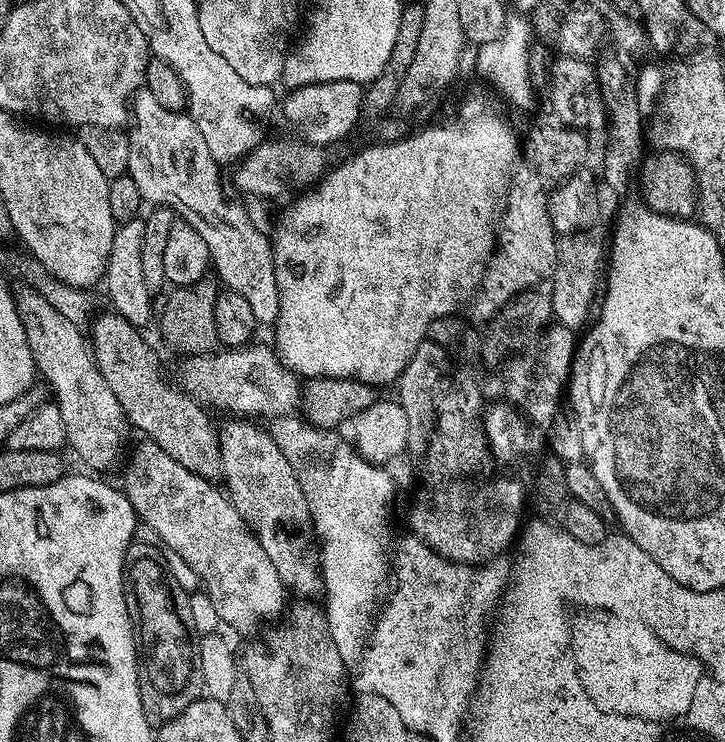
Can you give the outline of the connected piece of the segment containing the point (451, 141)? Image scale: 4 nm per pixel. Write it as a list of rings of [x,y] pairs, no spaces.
[[[476,92],[466,97],[457,106],[456,113],[441,124],[432,124],[421,132],[409,131],[392,143],[373,143],[373,148],[364,148],[344,165],[341,163],[333,167],[315,187],[291,201],[293,204],[285,210],[276,228],[276,236],[271,237],[274,274],[280,291],[280,309],[274,325],[274,347],[276,355],[291,372],[301,378],[354,378],[373,386],[395,385],[406,370],[414,350],[418,350],[418,346],[424,343],[434,318],[461,316],[463,320],[487,322],[519,292],[535,289],[543,285],[540,284],[543,280],[545,283],[551,277],[558,255],[558,237],[550,222],[550,192],[540,173],[524,157],[521,137],[518,132],[516,136],[511,122],[500,113],[501,101],[493,96]]]

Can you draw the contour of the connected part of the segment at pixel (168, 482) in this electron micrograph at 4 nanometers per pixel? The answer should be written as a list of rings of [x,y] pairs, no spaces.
[[[142,440],[136,450],[133,452],[130,462],[126,466],[124,472],[124,484],[122,483],[122,491],[130,501],[132,509],[137,514],[137,519],[144,525],[144,523],[152,530],[154,530],[157,536],[160,538],[159,543],[165,548],[170,548],[198,577],[201,578],[203,584],[202,590],[210,598],[210,602],[213,603],[214,610],[218,613],[218,618],[223,625],[230,625],[236,630],[250,630],[258,622],[259,618],[270,618],[272,616],[279,617],[285,609],[284,596],[286,597],[286,589],[284,583],[281,582],[281,578],[278,576],[277,570],[274,569],[274,564],[270,561],[270,556],[266,554],[266,550],[262,549],[261,543],[257,541],[256,536],[252,534],[251,529],[238,514],[238,510],[233,506],[231,500],[227,495],[219,488],[214,488],[213,484],[207,477],[202,477],[196,472],[192,472],[190,469],[182,466],[176,459],[170,458],[170,454],[167,454],[160,446],[149,440]]]

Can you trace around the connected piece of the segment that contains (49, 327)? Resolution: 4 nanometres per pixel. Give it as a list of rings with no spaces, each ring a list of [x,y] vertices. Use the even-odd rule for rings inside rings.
[[[19,287],[14,295],[37,373],[53,387],[53,399],[59,406],[66,429],[67,447],[74,450],[89,471],[112,467],[126,446],[130,425],[114,390],[107,386],[101,371],[96,368],[83,329],[58,313],[33,288]]]

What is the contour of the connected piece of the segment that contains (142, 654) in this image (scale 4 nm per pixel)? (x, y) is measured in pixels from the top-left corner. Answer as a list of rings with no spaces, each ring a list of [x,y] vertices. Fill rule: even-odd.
[[[129,544],[124,555],[124,597],[138,649],[142,710],[149,724],[159,726],[169,724],[190,702],[201,699],[204,683],[196,640],[188,637],[193,631],[188,592],[168,573],[165,553],[153,544]]]

